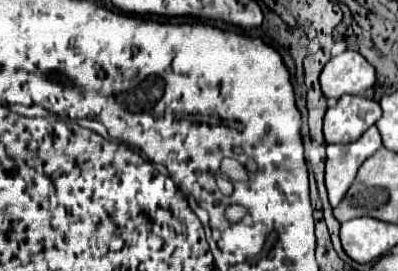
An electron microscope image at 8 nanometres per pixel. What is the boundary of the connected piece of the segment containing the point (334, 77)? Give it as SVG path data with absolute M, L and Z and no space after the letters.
M346 50L334 56L320 74L320 86L326 98L344 94L362 94L376 84L376 68L358 52Z

